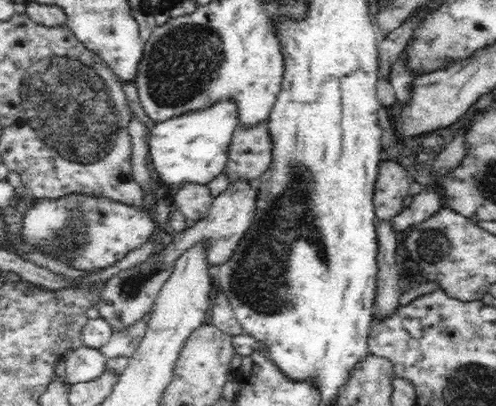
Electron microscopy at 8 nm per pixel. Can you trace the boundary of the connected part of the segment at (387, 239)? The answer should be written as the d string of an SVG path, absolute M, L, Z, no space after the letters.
M377 221L376 233L378 240L377 264L379 272L376 278L375 312L373 322L385 321L396 314L400 306L399 265L396 261L396 250L398 250L397 234L390 222Z

